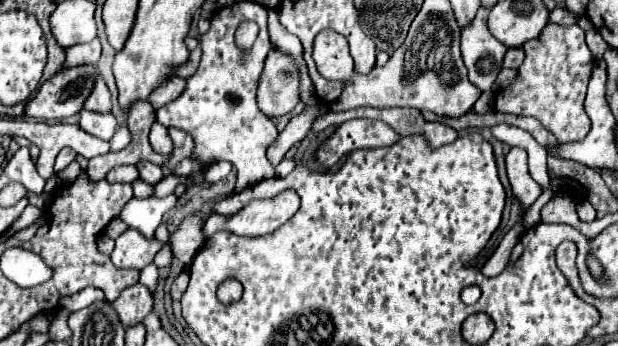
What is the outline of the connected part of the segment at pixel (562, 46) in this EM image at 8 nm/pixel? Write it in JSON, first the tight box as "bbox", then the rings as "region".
{"bbox":[495,23,593,143],"region":[[[549,23],[541,35],[527,41],[523,49],[525,61],[519,67],[517,79],[495,95],[495,111],[535,117],[557,137],[559,143],[585,139],[591,129],[591,121],[583,109],[583,101],[593,69],[593,55],[585,43],[583,29],[577,25],[563,27]]]}

